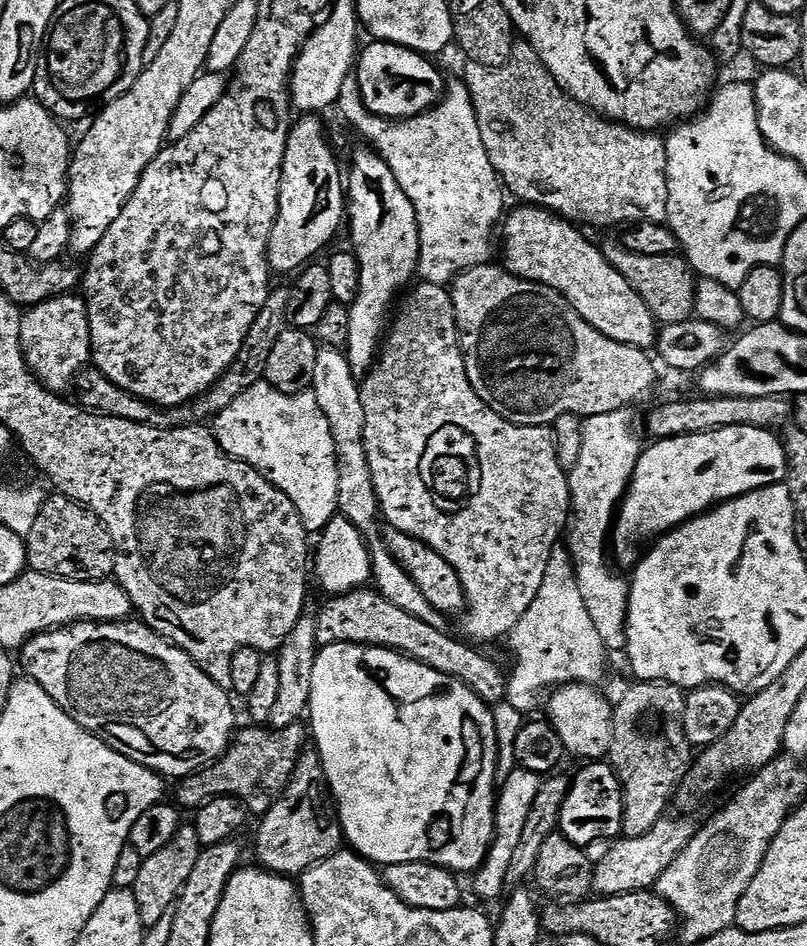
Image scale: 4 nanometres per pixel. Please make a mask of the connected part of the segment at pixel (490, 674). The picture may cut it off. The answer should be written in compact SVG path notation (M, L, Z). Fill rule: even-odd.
M363 586L325 600L320 612L315 613L316 643L320 648L331 648L335 644L367 644L369 648L390 648L393 652L402 652L413 660L429 664L434 670L453 676L474 690L474 694L478 694L484 704L493 706L506 700L509 677L486 653L471 648L476 646L465 642L459 635L451 636L444 628L435 628L430 626L430 622L422 622L422 618L414 618L414 614L406 614L406 610L394 606L394 602L374 588Z

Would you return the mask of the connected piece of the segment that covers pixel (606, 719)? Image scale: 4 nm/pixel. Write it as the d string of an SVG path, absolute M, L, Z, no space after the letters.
M562 684L548 697L553 696L549 700L546 700L546 706L548 702L548 715L546 715L546 720L552 725L552 728L557 732L558 736L560 736L565 753L569 757L581 756L581 761L584 762L603 761L611 753L612 743L614 742L614 704L611 699L608 701L599 690L599 687L591 684Z

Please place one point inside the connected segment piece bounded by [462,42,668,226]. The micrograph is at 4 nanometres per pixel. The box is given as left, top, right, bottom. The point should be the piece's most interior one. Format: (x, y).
(581, 166)

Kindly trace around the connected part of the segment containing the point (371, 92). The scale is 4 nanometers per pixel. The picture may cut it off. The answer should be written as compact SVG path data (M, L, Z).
M384 40L368 42L365 48L363 45L358 63L354 68L354 75L360 87L364 105L368 107L373 117L385 120L409 120L411 116L424 115L429 108L435 108L443 100L446 91L445 77L440 77L439 70L432 64L435 63L429 57L397 44L388 44Z

